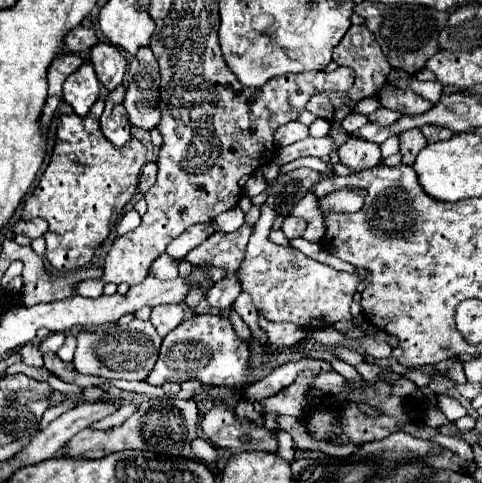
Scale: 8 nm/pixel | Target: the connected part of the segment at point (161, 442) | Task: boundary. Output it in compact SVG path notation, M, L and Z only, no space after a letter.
M157 399L153 405L141 403L135 409L135 413L117 427L111 427L107 431L93 431L93 429L81 431L67 443L67 455L77 459L91 449L103 449L105 453L137 449L137 451L155 451L163 455L191 459L193 457L191 441L197 439L197 431L199 431L199 409L193 399Z

